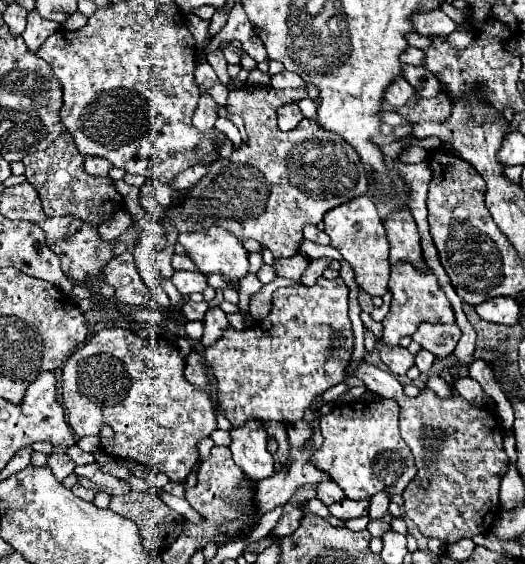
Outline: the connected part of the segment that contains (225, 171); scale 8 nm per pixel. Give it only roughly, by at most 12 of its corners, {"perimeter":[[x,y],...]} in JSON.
{"perimeter":[[242,87],[248,143],[164,229],[218,225],[276,259],[368,189],[352,145],[276,109],[304,89]]}

